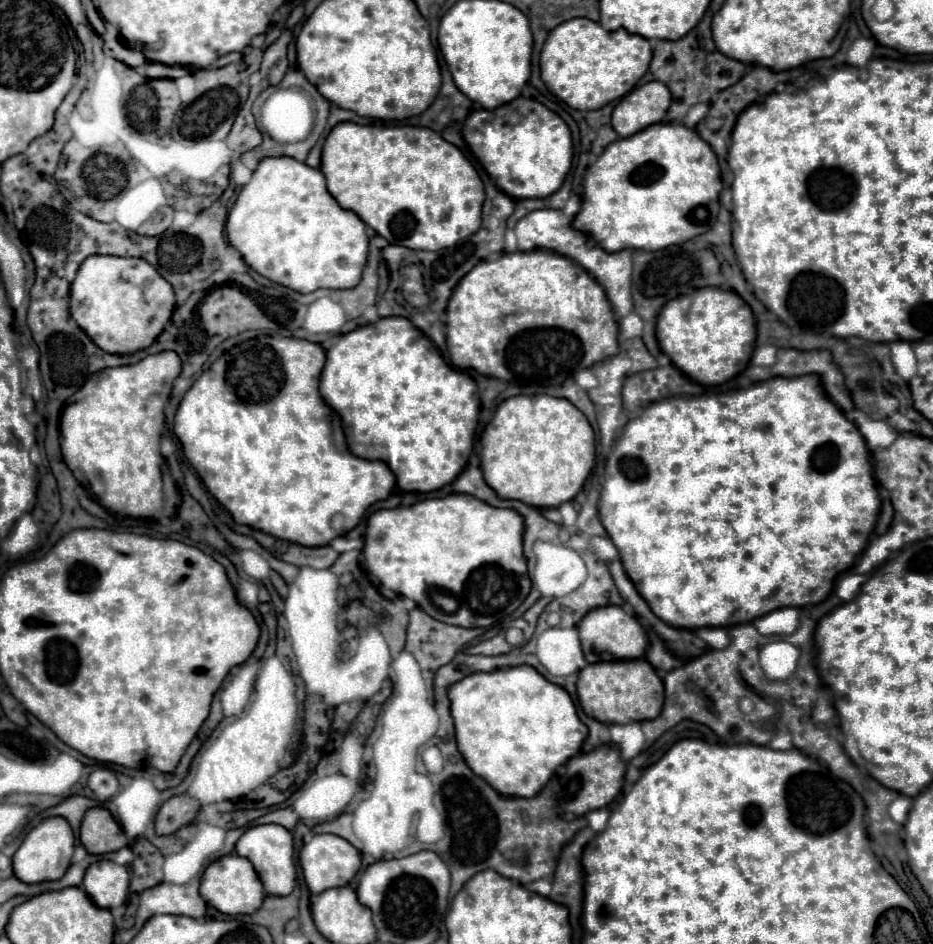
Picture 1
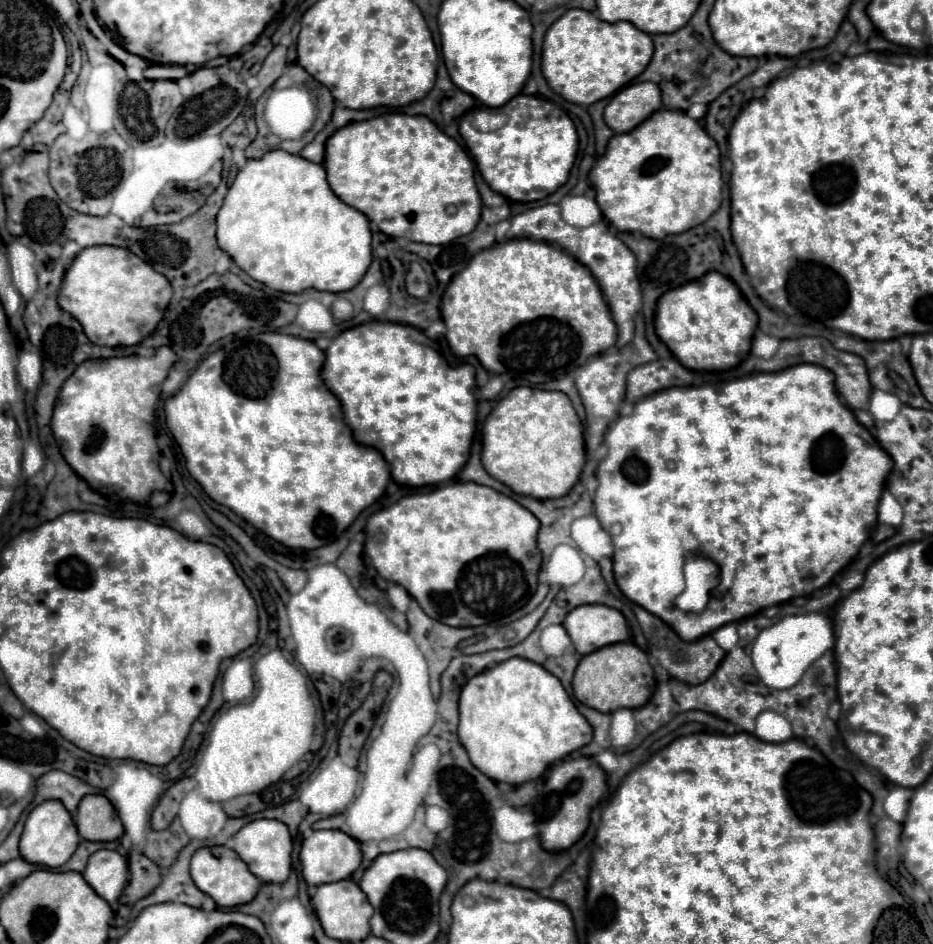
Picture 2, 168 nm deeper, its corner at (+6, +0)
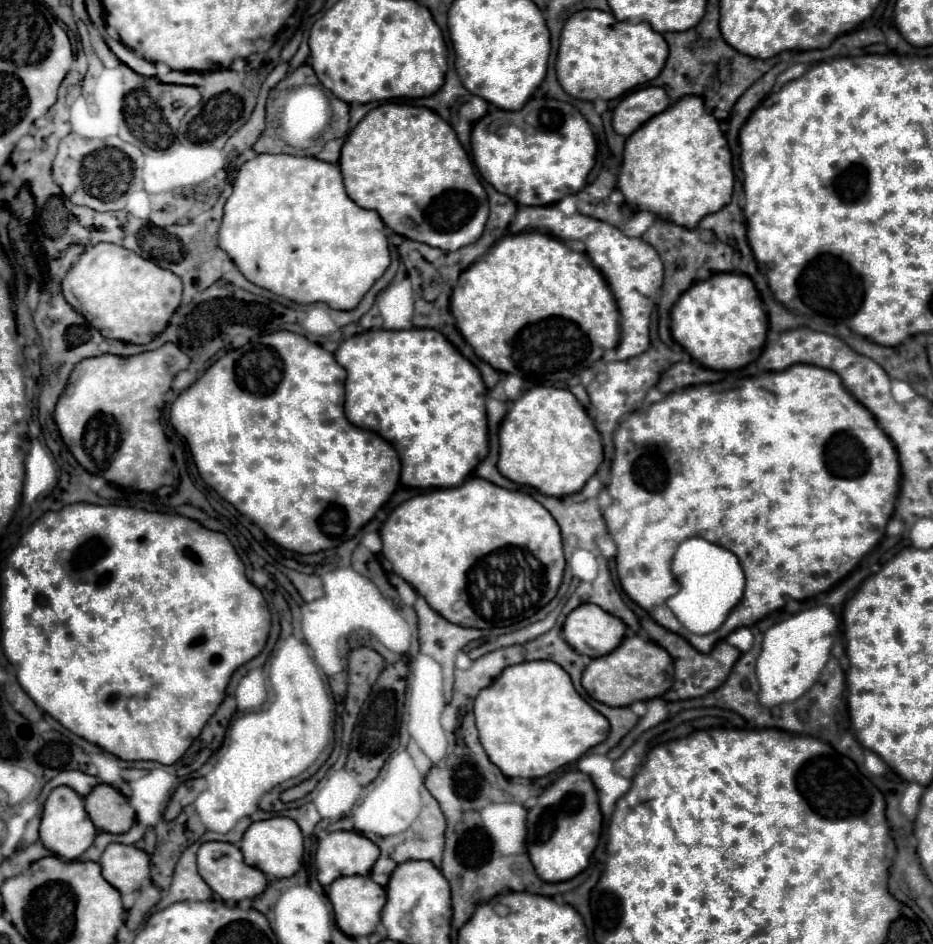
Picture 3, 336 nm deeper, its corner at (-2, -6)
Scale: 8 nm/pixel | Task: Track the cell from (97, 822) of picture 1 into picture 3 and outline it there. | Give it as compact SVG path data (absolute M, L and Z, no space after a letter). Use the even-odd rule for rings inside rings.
M107 784L95 786L85 798L85 810L97 830L109 834L125 834L135 824L135 814L115 788Z

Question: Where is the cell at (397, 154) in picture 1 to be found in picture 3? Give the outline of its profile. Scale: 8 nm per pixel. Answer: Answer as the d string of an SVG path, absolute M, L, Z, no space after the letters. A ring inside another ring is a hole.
M385 102L373 108L347 136L341 150L339 168L347 196L365 210L375 210L381 220L397 234L441 250L459 250L473 244L483 234L489 202L477 172L459 144L453 128L429 108Z

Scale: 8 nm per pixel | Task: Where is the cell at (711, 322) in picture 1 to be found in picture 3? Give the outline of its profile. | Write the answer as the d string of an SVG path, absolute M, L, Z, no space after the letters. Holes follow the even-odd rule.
M713 274L685 290L671 308L671 336L693 360L711 370L739 370L753 362L767 338L767 314L749 276Z

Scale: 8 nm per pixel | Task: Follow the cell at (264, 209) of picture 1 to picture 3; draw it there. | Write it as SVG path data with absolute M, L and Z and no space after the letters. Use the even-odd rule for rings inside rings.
M259 154L237 172L233 192L225 202L219 246L231 256L249 282L277 296L299 304L325 302L335 310L351 310L389 266L389 248L383 230L385 224L377 212L359 208L345 194L337 164L321 162L311 156Z

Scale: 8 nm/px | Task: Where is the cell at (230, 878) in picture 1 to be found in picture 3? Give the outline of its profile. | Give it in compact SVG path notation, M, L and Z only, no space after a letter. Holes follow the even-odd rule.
M205 842L197 852L197 866L201 878L211 886L211 890L223 902L241 902L241 900L255 900L267 888L267 876L261 870L255 870L243 862L243 854L237 846L227 842Z

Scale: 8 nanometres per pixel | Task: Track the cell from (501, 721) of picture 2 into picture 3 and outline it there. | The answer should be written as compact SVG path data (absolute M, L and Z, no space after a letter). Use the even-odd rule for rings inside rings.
M533 660L507 666L491 686L483 688L475 698L475 720L479 742L489 760L507 778L541 778L553 770L579 760L587 750L601 744L609 734L609 722L593 710L573 688L569 674L551 660Z

